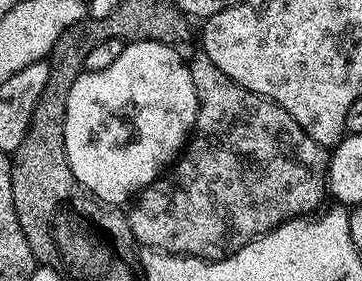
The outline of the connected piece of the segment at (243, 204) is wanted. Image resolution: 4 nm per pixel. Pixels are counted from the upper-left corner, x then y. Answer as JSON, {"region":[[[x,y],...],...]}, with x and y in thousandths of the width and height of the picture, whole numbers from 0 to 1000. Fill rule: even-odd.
{"region":[[[552,181],[536,189],[536,203],[525,199],[517,217],[528,253],[528,295],[539,295],[539,338],[544,342],[544,431],[533,445],[530,477],[506,541],[475,591],[478,633],[470,637],[467,662],[445,673],[448,648],[442,641],[420,644],[406,669],[378,690],[373,712],[354,733],[351,769],[362,836],[373,836],[381,875],[398,879],[403,890],[475,900],[494,915],[547,915],[572,932],[610,929],[622,915],[649,907],[671,879],[682,879],[682,865],[693,865],[707,843],[768,815],[787,786],[812,786],[818,772],[851,772],[873,762],[901,726],[901,719],[895,722],[898,701],[903,715],[909,544],[901,520],[870,509],[870,495],[859,495],[859,480],[848,480],[837,466],[837,452],[826,452],[826,438],[815,438],[815,423],[804,423],[804,409],[793,409],[793,395],[782,395],[782,381],[771,381],[754,359],[740,359],[732,345],[718,345],[710,331],[660,310],[660,295],[649,295],[627,267],[616,267],[616,253],[605,253],[605,238],[594,238],[594,224],[583,224],[583,210],[572,210],[566,189]]]}

